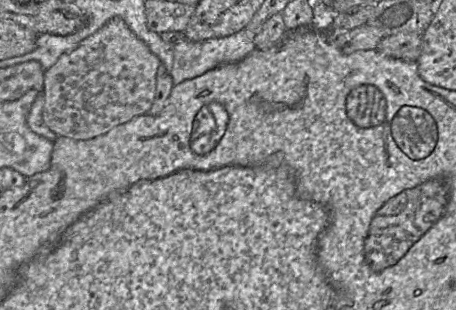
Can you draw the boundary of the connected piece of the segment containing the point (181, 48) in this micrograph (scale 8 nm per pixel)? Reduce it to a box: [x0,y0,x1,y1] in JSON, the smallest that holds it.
[173,31,256,85]

